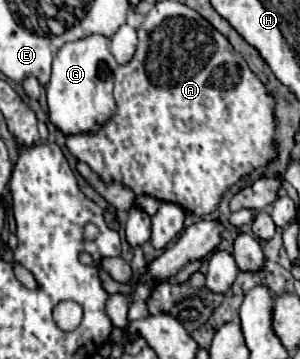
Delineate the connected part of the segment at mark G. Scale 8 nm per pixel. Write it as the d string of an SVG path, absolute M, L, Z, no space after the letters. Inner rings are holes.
M89 35L85 39L65 43L59 53L53 59L53 73L51 73L51 83L47 87L47 107L49 107L49 121L63 133L63 135L73 135L73 133L93 133L93 129L101 129L109 117L113 117L115 101L113 101L113 73L117 69L117 61L109 51L109 39L103 35Z

